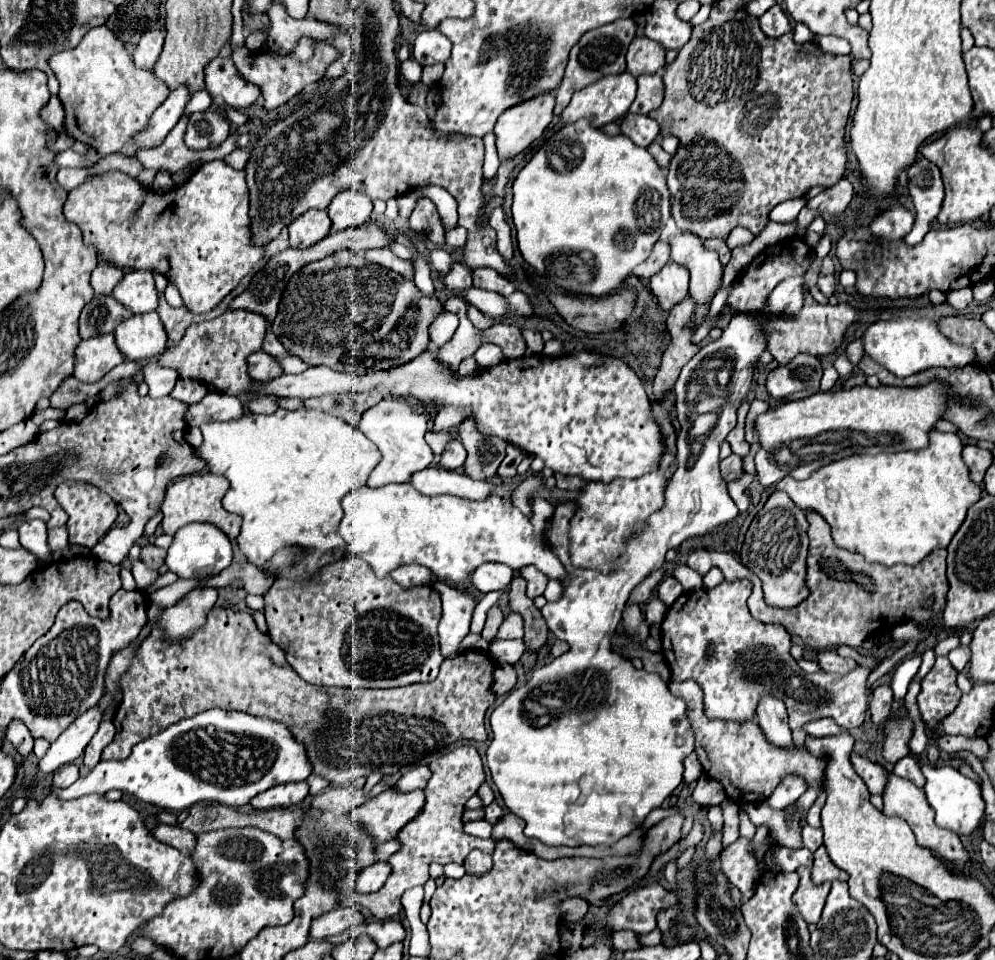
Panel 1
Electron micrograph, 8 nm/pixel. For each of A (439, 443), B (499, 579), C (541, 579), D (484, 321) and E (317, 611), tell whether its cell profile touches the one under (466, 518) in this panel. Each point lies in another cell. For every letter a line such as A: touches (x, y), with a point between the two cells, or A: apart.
A: apart
B: touches (489, 562)
C: touches (537, 569)
D: apart
E: touches (368, 564)

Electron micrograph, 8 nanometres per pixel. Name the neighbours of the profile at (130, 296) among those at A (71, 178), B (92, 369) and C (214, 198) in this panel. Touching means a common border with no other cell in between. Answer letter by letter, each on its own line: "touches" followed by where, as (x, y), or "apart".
A: apart
B: apart
C: touches (140, 270)

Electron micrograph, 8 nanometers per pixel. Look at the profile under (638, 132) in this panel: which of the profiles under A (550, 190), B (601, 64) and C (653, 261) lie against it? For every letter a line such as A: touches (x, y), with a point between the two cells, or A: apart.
A: touches (633, 141)
B: apart
C: apart

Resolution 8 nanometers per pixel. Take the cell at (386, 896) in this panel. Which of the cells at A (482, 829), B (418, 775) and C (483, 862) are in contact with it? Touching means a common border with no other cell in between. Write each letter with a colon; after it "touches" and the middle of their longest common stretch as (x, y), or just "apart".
A: touches (475, 835)
B: touches (430, 775)
C: touches (476, 849)

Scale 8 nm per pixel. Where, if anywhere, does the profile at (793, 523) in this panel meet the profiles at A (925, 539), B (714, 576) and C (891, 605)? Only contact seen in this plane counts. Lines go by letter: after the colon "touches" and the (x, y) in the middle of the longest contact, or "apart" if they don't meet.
A: touches (791, 499)
B: apart
C: touches (804, 573)

